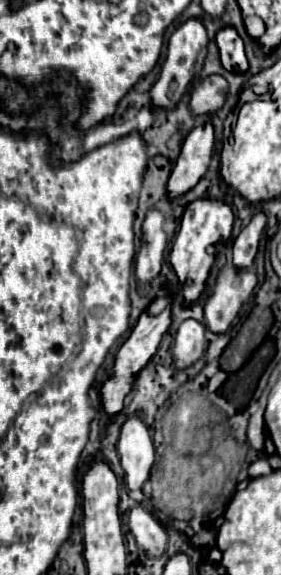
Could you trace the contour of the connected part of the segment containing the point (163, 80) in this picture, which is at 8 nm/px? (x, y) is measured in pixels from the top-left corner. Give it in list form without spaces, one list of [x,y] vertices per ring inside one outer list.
[[[189,19],[181,27],[177,27],[175,33],[171,35],[171,39],[169,39],[167,59],[163,63],[161,75],[159,75],[157,83],[151,87],[153,107],[157,107],[157,109],[175,109],[177,103],[181,101],[181,97],[185,95],[187,87],[191,85],[191,81],[201,71],[205,55],[207,55],[207,33],[205,33],[203,23],[199,19]]]

